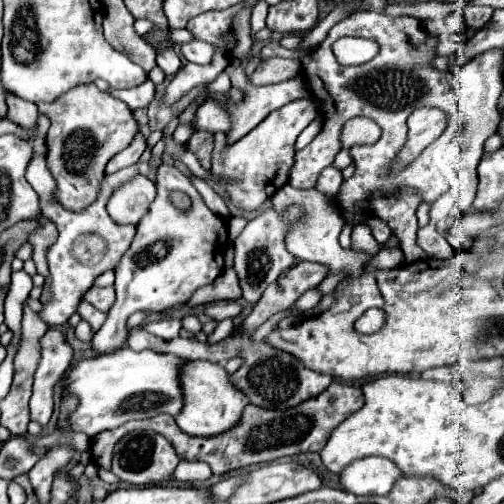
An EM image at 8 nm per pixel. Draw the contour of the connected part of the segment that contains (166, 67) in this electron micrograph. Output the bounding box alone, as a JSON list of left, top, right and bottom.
[156,48,180,76]

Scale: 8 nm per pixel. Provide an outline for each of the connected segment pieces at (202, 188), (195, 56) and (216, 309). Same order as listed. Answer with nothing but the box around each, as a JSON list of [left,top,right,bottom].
[[191,176,229,217],[182,40,216,64],[204,302,242,320]]

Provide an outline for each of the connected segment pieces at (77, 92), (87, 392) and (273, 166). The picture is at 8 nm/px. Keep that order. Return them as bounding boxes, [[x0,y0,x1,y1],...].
[[36,84,138,212],[64,348,186,438],[212,98,320,210]]

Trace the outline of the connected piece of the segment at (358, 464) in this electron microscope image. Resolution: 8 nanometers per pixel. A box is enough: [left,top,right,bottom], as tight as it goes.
[340,458,402,496]

